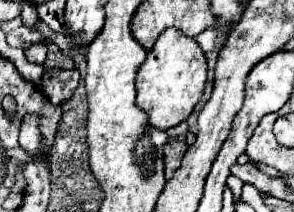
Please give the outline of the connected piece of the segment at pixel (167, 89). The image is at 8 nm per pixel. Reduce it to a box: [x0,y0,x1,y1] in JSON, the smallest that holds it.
[135,28,207,130]

